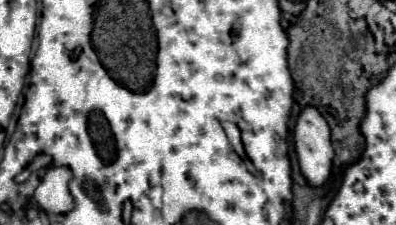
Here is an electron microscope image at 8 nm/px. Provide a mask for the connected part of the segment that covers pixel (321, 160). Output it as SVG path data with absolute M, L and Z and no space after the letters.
M306 107L300 113L294 129L294 143L300 161L300 171L306 177L308 185L324 185L332 171L334 147L330 141L328 123L314 107Z

